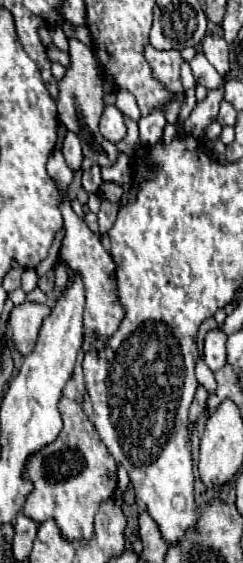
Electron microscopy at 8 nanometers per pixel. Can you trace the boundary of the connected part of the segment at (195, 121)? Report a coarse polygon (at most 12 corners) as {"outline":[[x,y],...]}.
{"outline":[[222,87],[208,91],[206,99],[196,103],[186,133],[204,139],[206,127],[216,121]]}

